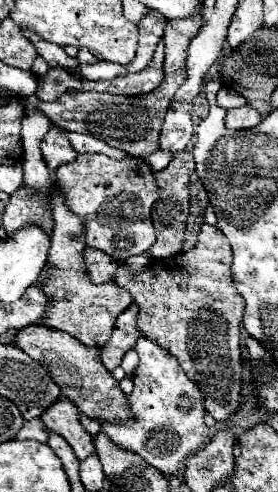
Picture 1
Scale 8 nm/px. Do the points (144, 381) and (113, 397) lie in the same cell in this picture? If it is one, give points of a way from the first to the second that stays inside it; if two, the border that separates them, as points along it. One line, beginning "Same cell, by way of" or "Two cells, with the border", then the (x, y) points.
Two cells, with the border (102, 423), (121, 424), (121, 422), (126, 422), (127, 420), (130, 420), (132, 419), (132, 417), (134, 417), (131, 405), (128, 401), (128, 395)

